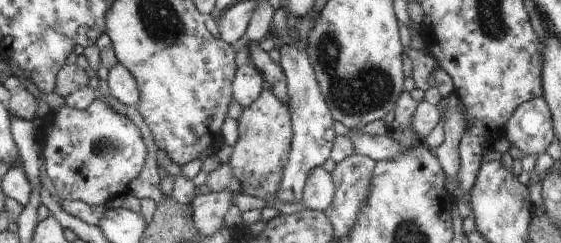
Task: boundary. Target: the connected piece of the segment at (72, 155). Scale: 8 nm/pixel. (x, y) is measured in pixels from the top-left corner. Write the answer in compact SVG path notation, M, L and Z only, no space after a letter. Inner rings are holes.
M97 99L84 110L63 105L44 116L49 119L43 123L44 171L62 200L105 206L116 196L129 193L129 183L143 169L147 148L139 128L127 116Z

